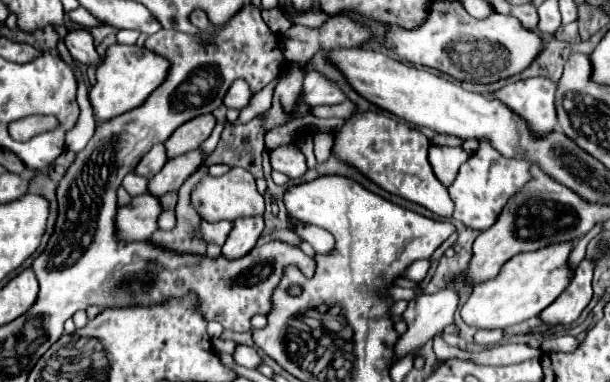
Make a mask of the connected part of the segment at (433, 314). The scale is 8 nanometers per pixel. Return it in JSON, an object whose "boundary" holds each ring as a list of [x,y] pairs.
{"boundary":[[[442,289],[434,295],[416,295],[416,299],[410,301],[404,312],[404,321],[408,323],[408,328],[398,339],[394,353],[398,357],[404,357],[406,353],[420,351],[420,347],[428,339],[432,339],[446,325],[452,325],[458,301],[460,295],[456,289]]]}

